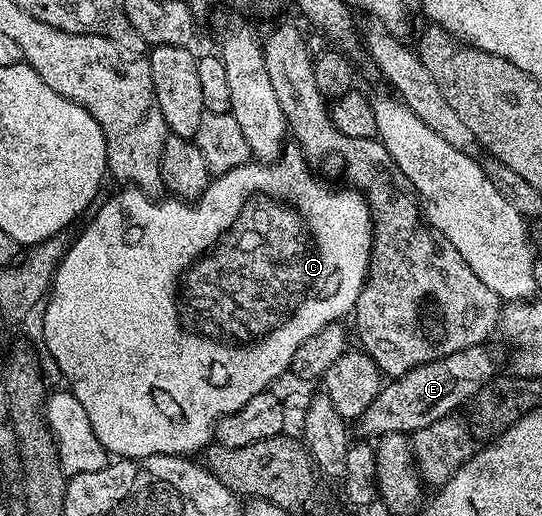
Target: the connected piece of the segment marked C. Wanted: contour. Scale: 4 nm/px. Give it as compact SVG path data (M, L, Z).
M290 144L275 161L251 160L232 172L217 175L210 187L193 201L166 196L163 202L154 202L158 200L143 190L122 188L102 207L97 207L98 215L83 228L79 238L77 235L71 241L70 251L62 258L54 274L46 298L42 342L54 357L59 372L66 377L65 385L70 393L80 400L88 416L88 424L92 424L92 432L96 432L96 440L100 440L107 455L118 460L141 460L158 454L194 456L197 450L198 453L205 451L211 445L219 420L244 408L252 396L269 391L273 387L270 385L290 370L292 356L296 356L296 348L300 348L304 340L316 336L320 328L345 319L345 314L347 317L353 311L362 284L370 272L374 225L362 194L353 188L334 191L330 186L333 185L329 181L316 176L311 170L297 145Z

